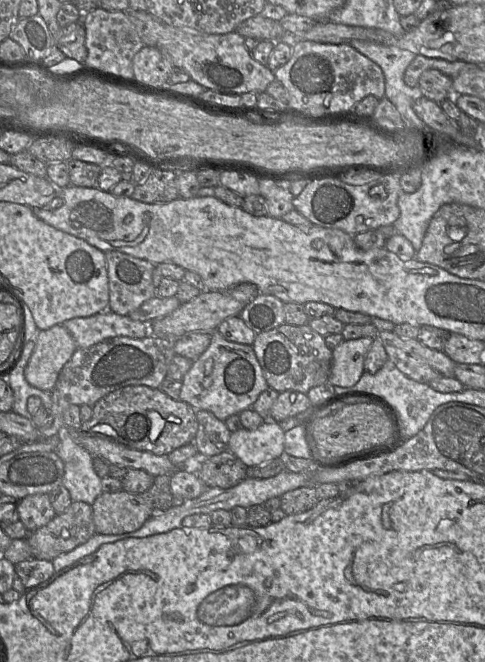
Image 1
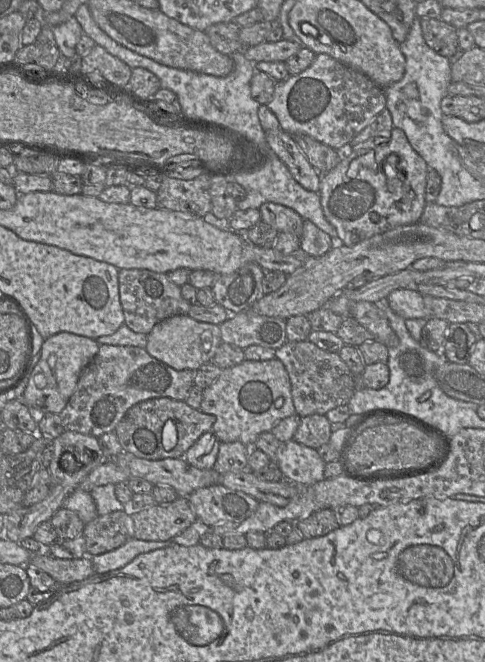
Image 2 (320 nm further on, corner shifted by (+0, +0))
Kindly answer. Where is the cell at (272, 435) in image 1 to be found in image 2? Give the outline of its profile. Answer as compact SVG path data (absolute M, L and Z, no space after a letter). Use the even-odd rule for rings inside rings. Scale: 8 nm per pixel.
M294 440L283 442L275 462L285 476L285 481L296 485L313 485L325 479L326 463L316 449Z

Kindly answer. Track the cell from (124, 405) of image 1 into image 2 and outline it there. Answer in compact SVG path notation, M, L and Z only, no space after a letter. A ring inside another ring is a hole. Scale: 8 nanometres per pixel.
M161 397L139 402L129 408L114 432L123 452L147 460L163 460L183 457L203 434L212 430L214 422L215 416L194 409L185 401Z

